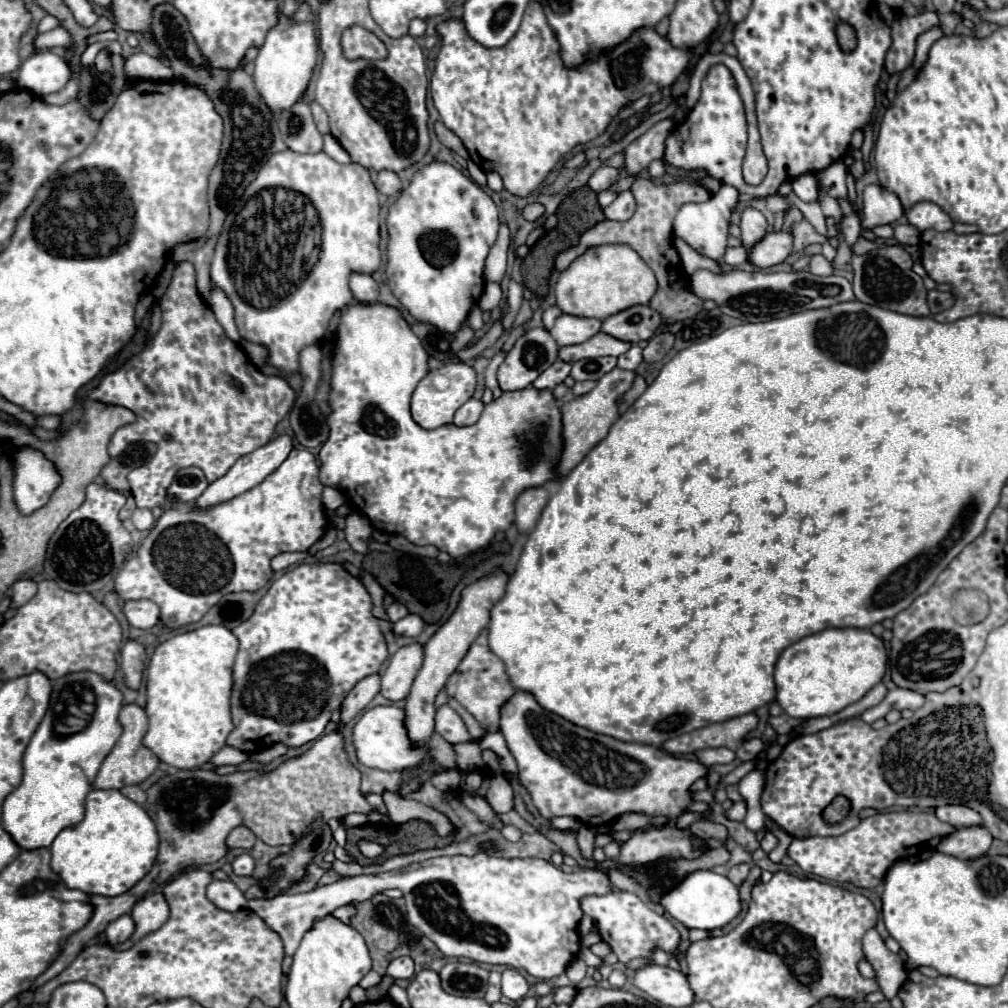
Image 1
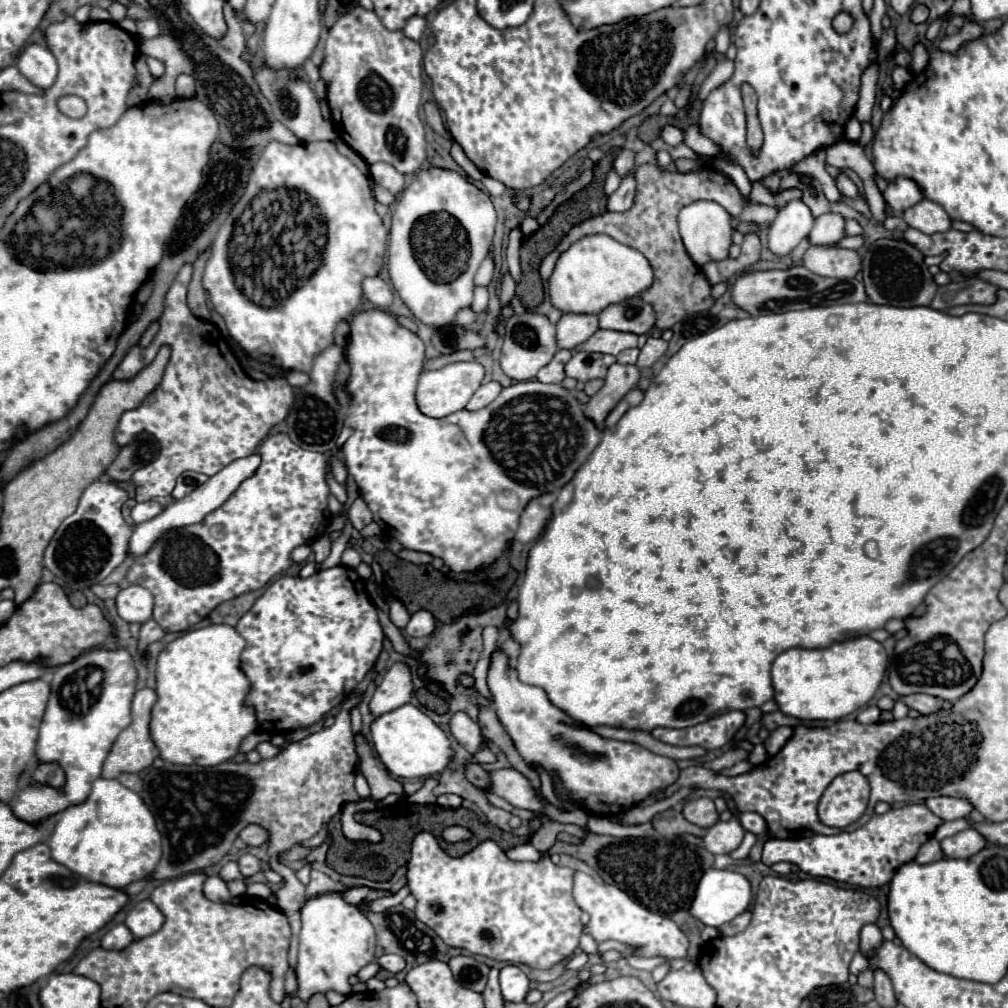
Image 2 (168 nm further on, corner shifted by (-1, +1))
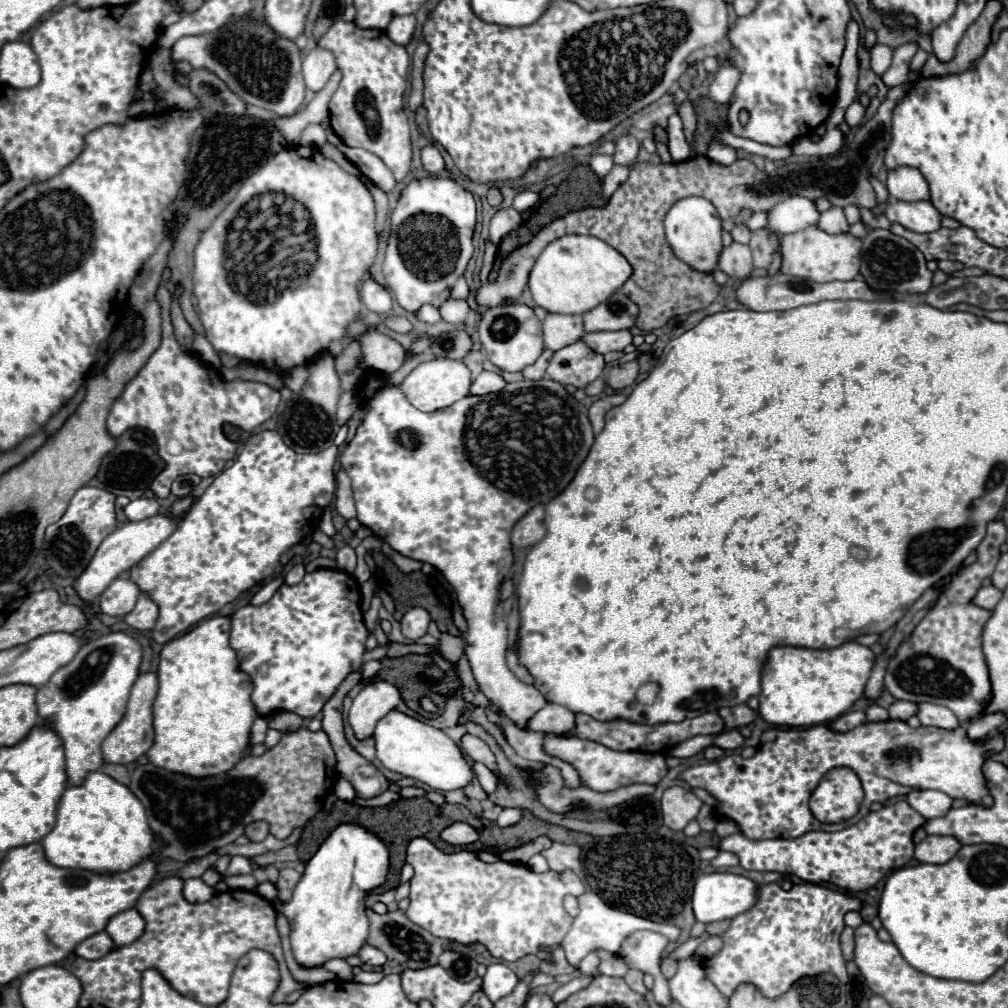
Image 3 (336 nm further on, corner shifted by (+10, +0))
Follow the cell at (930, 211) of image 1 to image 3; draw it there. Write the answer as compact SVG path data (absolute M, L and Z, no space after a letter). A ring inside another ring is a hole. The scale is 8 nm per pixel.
M890 200L886 204L886 218L894 224L902 224L912 232L934 232L940 228L940 212L932 206L932 202L904 202Z

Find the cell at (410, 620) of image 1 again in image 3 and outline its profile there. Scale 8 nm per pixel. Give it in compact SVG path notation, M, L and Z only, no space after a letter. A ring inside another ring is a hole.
M412 608L402 618L402 634L410 640L418 640L426 634L430 624L430 614L424 608Z

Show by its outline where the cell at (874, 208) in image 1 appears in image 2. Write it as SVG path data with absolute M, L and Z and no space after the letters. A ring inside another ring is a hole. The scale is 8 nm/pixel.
M901 177L887 185L887 189L883 191L883 199L893 211L905 211L907 207L913 207L919 199L923 199L923 195L911 179Z

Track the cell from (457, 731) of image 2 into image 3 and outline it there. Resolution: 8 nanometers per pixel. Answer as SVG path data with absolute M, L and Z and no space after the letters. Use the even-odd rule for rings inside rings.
M466 734L462 738L462 748L464 752L474 760L474 762L482 762L486 768L490 768L494 772L494 776L500 778L500 772L498 772L498 766L496 766L496 758L492 754L492 750L486 746L484 740L472 736L472 734Z

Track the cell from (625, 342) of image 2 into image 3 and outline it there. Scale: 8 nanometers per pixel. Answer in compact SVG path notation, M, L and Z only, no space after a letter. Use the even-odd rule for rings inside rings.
M618 330L618 332L590 332L584 334L582 340L600 354L612 352L612 350L624 350L628 344L632 344L632 332L630 330Z

